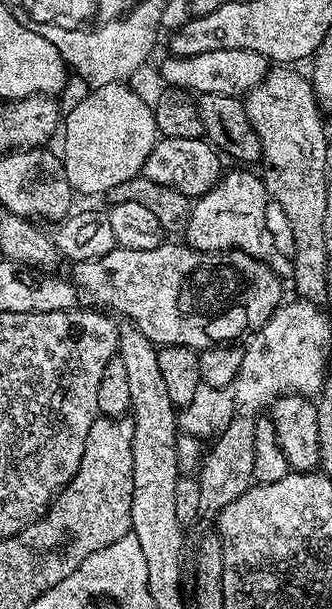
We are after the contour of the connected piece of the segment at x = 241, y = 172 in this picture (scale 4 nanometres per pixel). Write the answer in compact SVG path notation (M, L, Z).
M232 167L232 169L221 176L220 181L206 195L195 198L192 206L192 214L190 215L190 223L182 230L183 240L191 249L198 251L210 251L217 253L223 249L237 249L246 255L250 255L254 259L258 259L262 263L266 263L266 267L270 267L270 271L274 271L281 279L291 278L292 275L292 259L287 252L284 253L276 246L276 237L268 230L268 205L270 206L270 198L268 189L264 186L263 180L259 176L256 177L252 173L247 173L247 168Z

